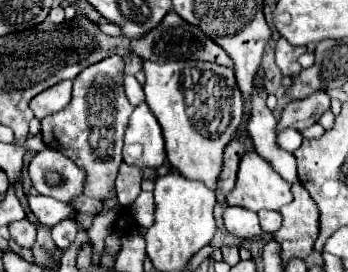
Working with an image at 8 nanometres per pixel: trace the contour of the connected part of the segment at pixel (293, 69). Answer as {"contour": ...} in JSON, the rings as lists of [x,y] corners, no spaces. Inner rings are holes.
{"contour":[[[284,38],[276,42],[276,64],[282,70],[284,76],[298,76],[300,74],[300,64],[298,56],[306,52],[306,46],[292,46]]]}

